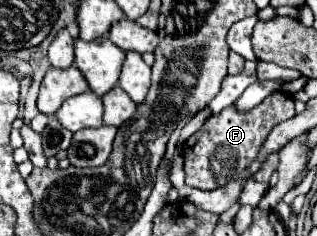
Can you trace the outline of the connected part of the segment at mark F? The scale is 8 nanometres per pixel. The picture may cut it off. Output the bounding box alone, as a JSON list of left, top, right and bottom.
[184,91,294,189]

